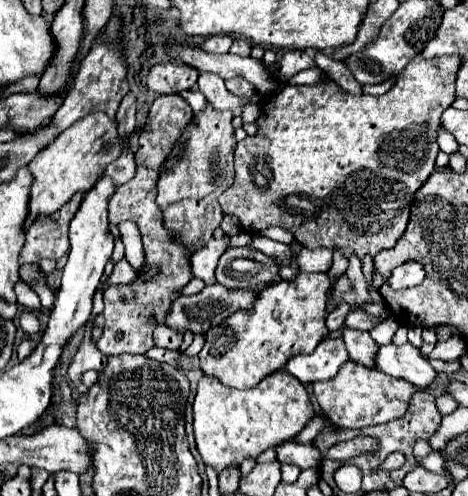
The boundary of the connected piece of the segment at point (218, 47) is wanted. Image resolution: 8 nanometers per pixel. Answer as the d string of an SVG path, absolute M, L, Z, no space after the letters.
M211 36L207 38L201 48L205 48L205 52L215 52L215 54L225 54L231 46L233 38L231 36Z

